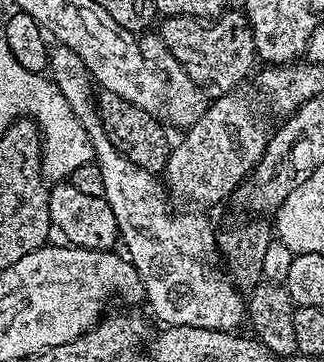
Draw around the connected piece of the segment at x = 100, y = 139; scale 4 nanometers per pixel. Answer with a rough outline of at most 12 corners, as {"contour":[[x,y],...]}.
{"contour":[[81,55],[49,76],[90,136],[102,196],[156,319],[238,330],[245,297],[217,229],[174,213],[117,151]]}

